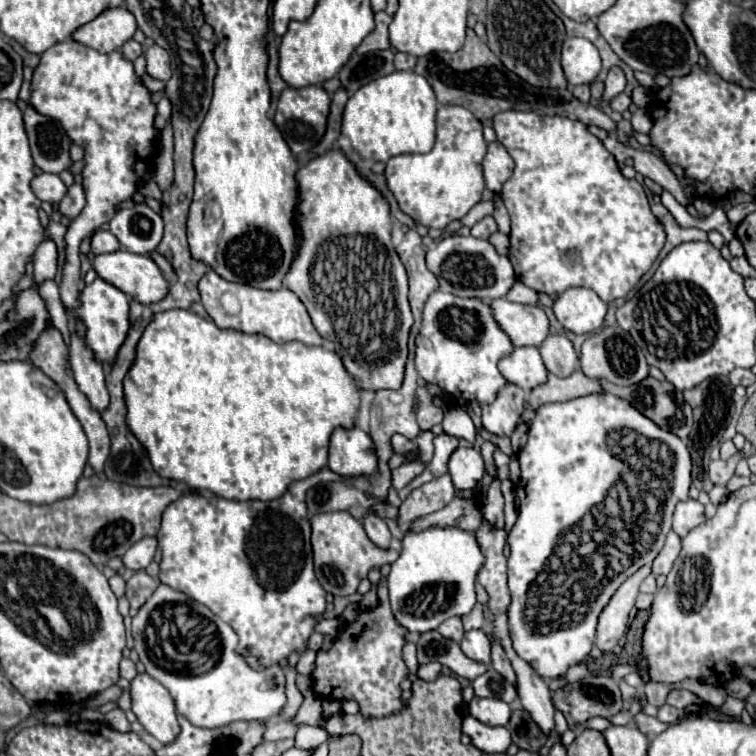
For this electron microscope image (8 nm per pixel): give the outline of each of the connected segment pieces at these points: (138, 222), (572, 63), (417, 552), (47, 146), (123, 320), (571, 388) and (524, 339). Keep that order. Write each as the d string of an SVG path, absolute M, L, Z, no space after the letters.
M147 204L123 208L111 218L109 226L121 246L135 254L149 254L157 248L163 236L163 220Z
M567 38L563 42L561 64L571 86L591 84L601 70L601 56L597 48L585 38Z
M431 526L423 532L407 530L401 538L399 558L391 564L387 576L389 604L395 620L409 632L429 632L451 616L461 618L469 614L477 602L475 584L483 562L485 556L475 532L465 532L455 526Z
M31 104L27 106L23 120L35 166L51 174L61 174L63 170L69 170L73 164L69 156L69 148L73 142L67 132L63 132L63 126L57 120L35 112Z
M95 278L93 284L85 286L79 292L79 306L75 308L75 320L79 320L79 324L83 324L83 328L85 328L87 348L91 348L91 352L95 352L95 356L99 356L99 362L111 364L111 360L115 360L115 352L119 352L119 348L123 346L123 340L127 338L127 332L131 328L129 298L119 288L107 284L101 278Z
M577 370L569 378L557 378L549 374L547 384L531 390L527 394L527 400L531 402L531 408L539 408L549 402L563 402L563 400L573 400L579 396L591 396L591 394L605 394L605 390L597 380L591 380L583 376L581 370Z
M505 298L491 300L497 324L507 332L513 346L539 348L549 336L549 320L541 306L515 304Z

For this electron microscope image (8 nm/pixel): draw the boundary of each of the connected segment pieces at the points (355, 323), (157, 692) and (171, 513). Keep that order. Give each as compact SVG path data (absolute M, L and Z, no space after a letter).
M331 150L313 158L307 166L299 168L297 176L297 216L295 230L299 244L289 272L283 278L283 286L299 296L305 304L317 332L333 342L335 352L341 356L345 368L359 380L361 388L397 390L403 382L403 370L407 360L407 338L413 324L413 316L407 302L407 276L405 268L391 246L391 218L389 204L383 196L365 182L341 150Z
M137 674L131 682L133 712L143 728L161 744L171 744L179 736L179 722L169 692L149 674Z
M324 468L305 480L291 484L291 488L277 500L233 502L211 492L191 492L189 496L171 502L163 512L161 530L157 534L163 552L159 580L169 588L175 588L177 592L191 596L193 600L199 600L221 620L225 620L237 632L239 654L247 660L247 664L251 664L251 668L263 670L275 664L285 668L291 652L307 650L309 636L323 620L327 592L313 572L311 522L305 506L305 494L319 483L339 480L345 480L354 486L364 486L365 491L367 490L368 481L365 476L343 479L329 468Z

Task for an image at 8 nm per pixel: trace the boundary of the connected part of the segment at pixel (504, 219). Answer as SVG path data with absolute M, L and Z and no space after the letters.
M497 198L497 202L495 202L495 212L493 212L493 218L495 218L497 226L499 226L499 232L509 234L511 222L509 222L509 214L507 214L507 210L505 210L505 206L503 206L503 202L501 202L501 198Z

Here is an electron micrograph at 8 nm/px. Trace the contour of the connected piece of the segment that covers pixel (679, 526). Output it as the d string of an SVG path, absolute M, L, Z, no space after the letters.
M685 500L679 502L673 514L673 532L677 532L681 538L687 536L689 530L705 522L705 508L697 500Z

